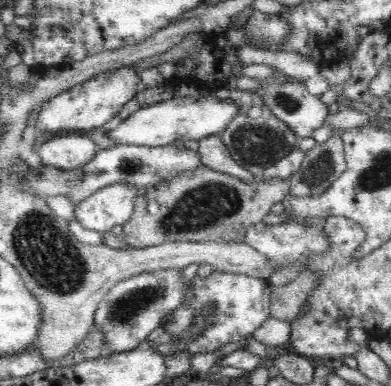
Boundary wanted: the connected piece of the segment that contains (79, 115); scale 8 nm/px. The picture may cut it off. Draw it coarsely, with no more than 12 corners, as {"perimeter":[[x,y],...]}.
{"perimeter":[[132,66],[42,104],[36,132],[93,130],[142,89]]}

